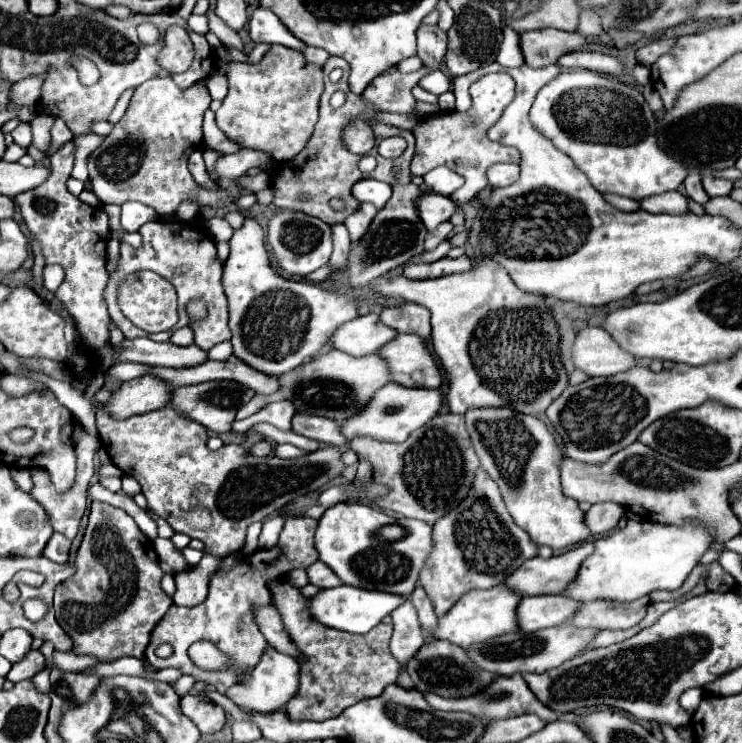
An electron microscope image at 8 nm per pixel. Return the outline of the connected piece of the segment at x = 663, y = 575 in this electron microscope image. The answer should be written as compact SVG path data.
M628 521L624 529L618 529L608 537L596 541L594 553L584 559L572 585L568 585L562 591L562 595L580 603L600 601L600 599L612 603L628 603L656 589L678 589L688 577L688 573L692 571L692 567L698 565L700 555L710 549L710 545L712 545L712 537L702 525L684 525L682 529L676 529L674 525L656 525L652 521Z

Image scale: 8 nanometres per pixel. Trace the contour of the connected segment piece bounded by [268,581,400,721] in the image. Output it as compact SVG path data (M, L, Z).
M270 581L268 587L272 591L272 605L278 609L284 629L300 653L300 685L296 695L286 703L286 713L290 719L324 721L338 717L338 713L342 713L346 707L366 697L380 695L386 685L396 681L400 663L392 657L388 647L392 625L380 623L366 635L324 629L324 625L316 625L316 621L304 613L306 599L296 587L288 585L286 581Z

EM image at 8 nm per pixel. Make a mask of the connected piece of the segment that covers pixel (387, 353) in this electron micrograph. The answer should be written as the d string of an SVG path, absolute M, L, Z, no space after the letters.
M396 335L394 341L388 341L388 345L378 351L378 355L386 361L392 381L402 387L438 389L442 385L440 369L420 337Z

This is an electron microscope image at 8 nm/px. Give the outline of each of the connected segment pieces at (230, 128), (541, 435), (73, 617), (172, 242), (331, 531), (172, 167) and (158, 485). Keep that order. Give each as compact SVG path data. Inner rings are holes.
M272 45L264 59L256 65L228 63L226 77L228 95L222 101L222 107L216 111L216 125L224 131L224 135L240 147L272 153L276 161L294 159L308 145L308 139L318 119L318 99L322 95L322 67L306 63L298 51L292 51L282 45Z
M474 407L466 411L466 429L482 469L500 487L512 519L536 541L536 545L548 545L560 551L590 537L578 501L562 493L560 461L564 455L544 421L516 413L510 407Z
M92 501L90 505L90 517L88 517L88 527L86 527L86 533L84 533L84 539L82 539L82 545L78 549L78 555L76 555L76 573L66 579L64 583L60 583L56 587L56 593L54 593L54 611L56 611L56 621L62 625L62 629L72 637L74 641L74 653L90 653L90 655L96 655L100 661L114 661L118 657L144 657L144 649L150 641L150 633L154 629L154 625L162 619L162 615L168 611L168 607L172 605L172 599L162 591L160 587L160 581L162 581L162 575L164 571L160 569L158 565L158 555L154 551L154 545L152 541L138 529L138 525L134 523L134 519L130 515L126 515L124 511L108 505L108 503L100 503L100 501Z
M156 219L150 223L144 223L138 231L142 235L142 247L132 247L122 243L120 245L120 265L118 271L114 271L110 275L108 281L108 289L106 289L106 301L108 301L108 309L110 315L114 319L114 323L122 329L124 337L134 339L134 337L142 337L144 331L134 327L130 321L126 321L126 317L120 311L118 305L118 285L128 277L128 273L136 273L136 271L154 271L162 277L166 277L170 283L174 283L174 289L178 293L178 313L180 313L180 321L178 321L178 329L184 325L190 325L194 331L194 344L198 345L204 351L210 350L210 347L230 339L230 329L228 329L228 309L226 309L226 297L222 291L222 263L216 257L216 245L210 241L210 235L200 229L200 225L194 223L182 223L182 221L172 221L172 219ZM192 299L204 299L208 305L208 317L204 321L190 321L186 315L186 303Z
M336 503L324 511L324 515L318 521L316 529L316 551L318 559L326 563L342 581L344 585L360 587L360 589L372 589L372 591L386 591L394 595L410 595L418 583L418 573L432 549L432 527L418 519L394 519L378 509L372 509L364 503ZM386 525L400 525L404 529L404 535L398 541L388 541L382 535L382 529Z
M164 77L136 87L126 115L88 157L92 193L102 203L124 205L124 201L140 201L156 209L160 217L172 215L184 199L196 199L200 207L228 207L234 199L226 191L200 189L188 171L188 155L200 147L202 115L210 101L204 83L180 89L170 77Z
M168 407L124 421L110 419L108 413L96 413L96 423L102 445L108 451L112 463L124 475L134 477L140 487L144 487L148 509L166 519L174 531L184 533L192 539L200 539L206 545L204 553L220 559L236 555L242 549L248 525L264 521L272 513L280 511L280 507L284 507L288 501L294 501L300 495L322 489L326 483L340 477L346 469L346 465L342 463L342 449L338 447L320 447L318 451L296 459L278 459L274 455L252 457L242 445L234 443L222 445L218 451L210 451L206 447L206 429L192 421L184 421L180 413L172 413L172 409Z

